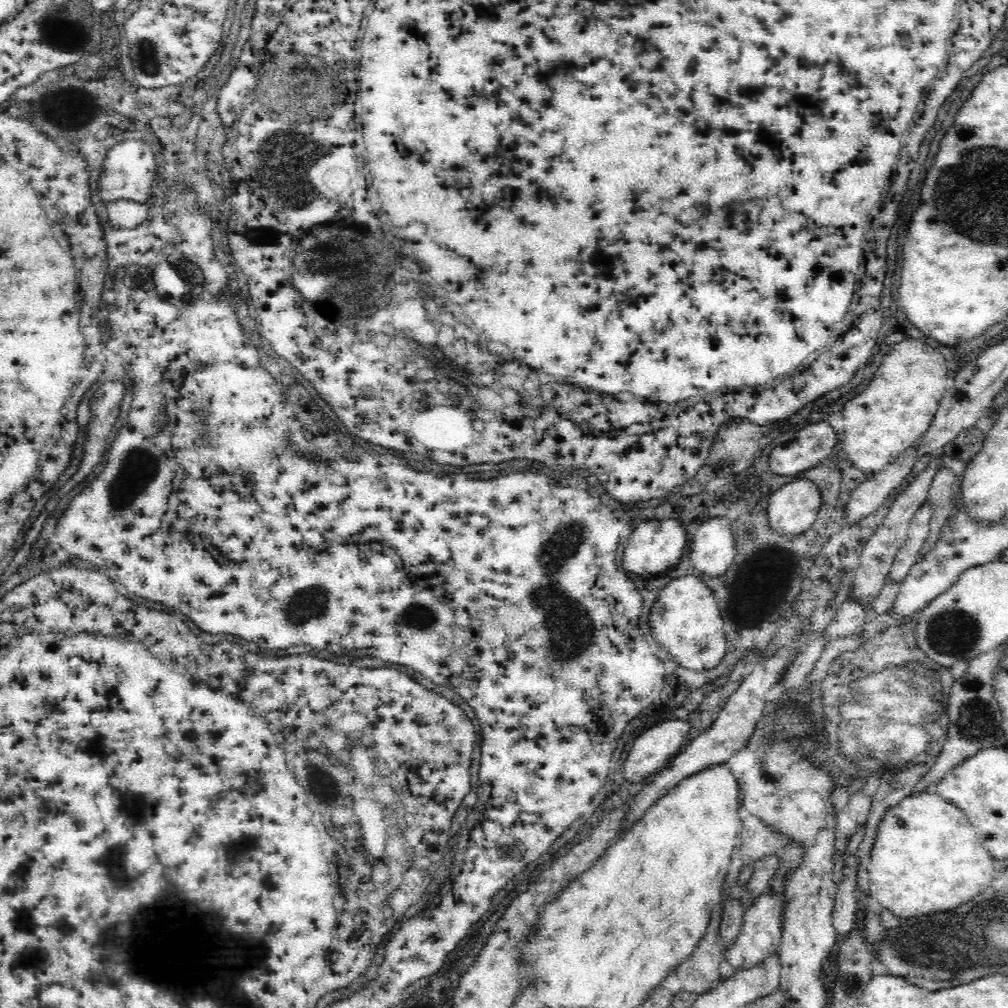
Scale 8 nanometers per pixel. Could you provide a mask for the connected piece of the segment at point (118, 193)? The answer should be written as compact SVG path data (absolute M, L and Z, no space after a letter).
M126 140L118 142L106 156L104 170L100 176L100 186L98 192L102 200L100 204L105 204L115 200L134 200L142 204L148 204L148 194L152 188L152 180L156 176L156 156L150 150L150 146L142 140Z

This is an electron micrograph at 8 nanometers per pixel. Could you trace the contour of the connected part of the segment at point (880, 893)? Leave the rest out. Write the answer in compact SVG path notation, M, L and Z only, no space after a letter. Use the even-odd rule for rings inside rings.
M936 792L908 795L888 809L882 817L868 862L868 878L871 899L884 906L898 918L912 918L916 914L930 914L950 910L966 900L972 900L994 880L994 860L982 848L976 829L968 817L954 803L944 800Z

